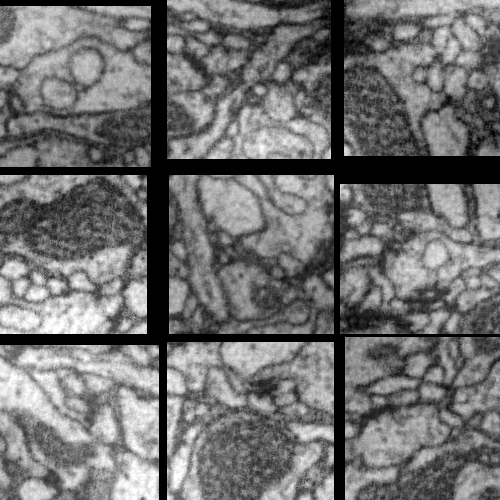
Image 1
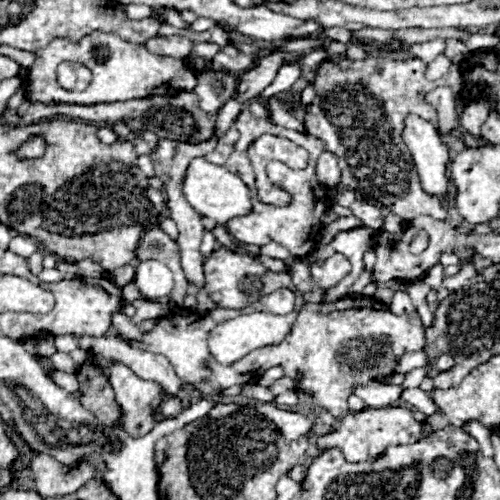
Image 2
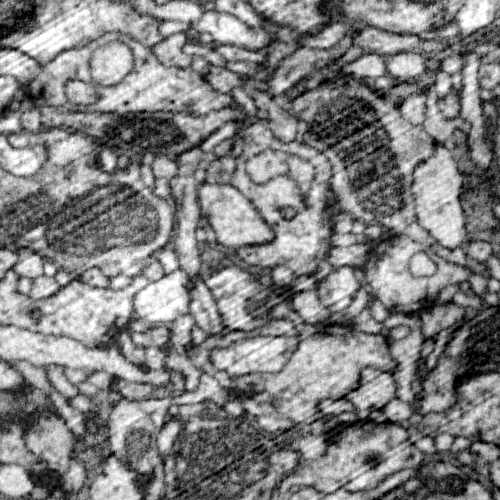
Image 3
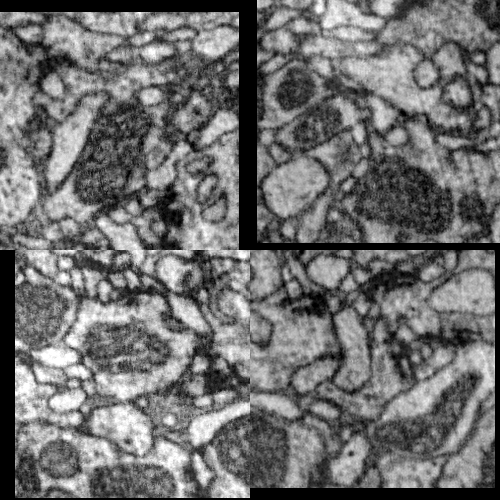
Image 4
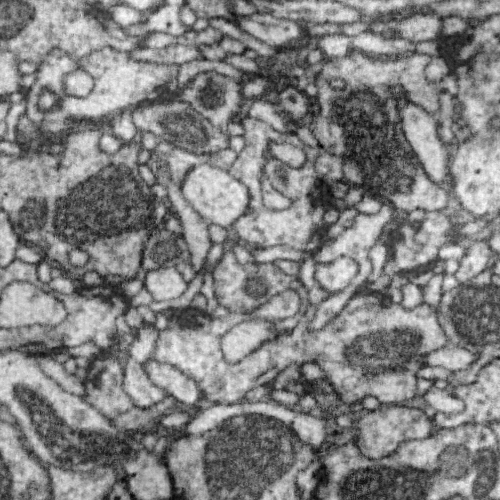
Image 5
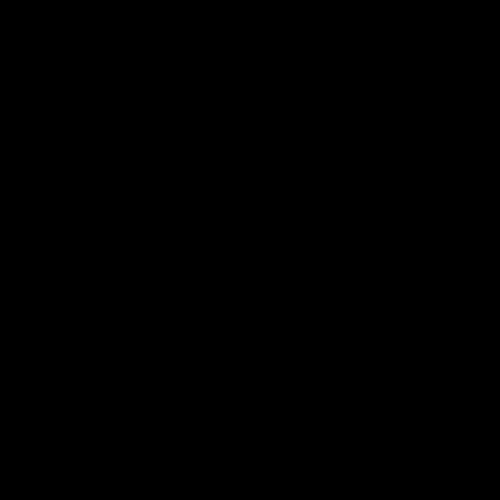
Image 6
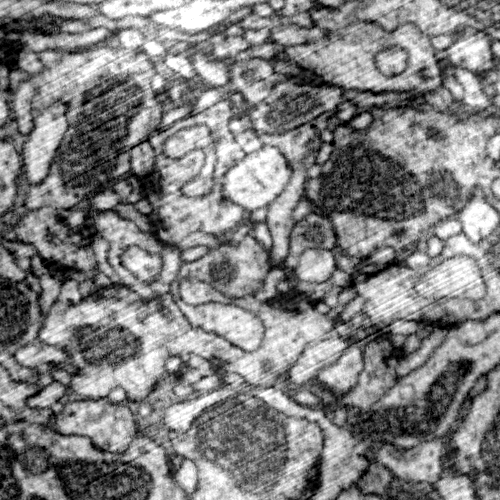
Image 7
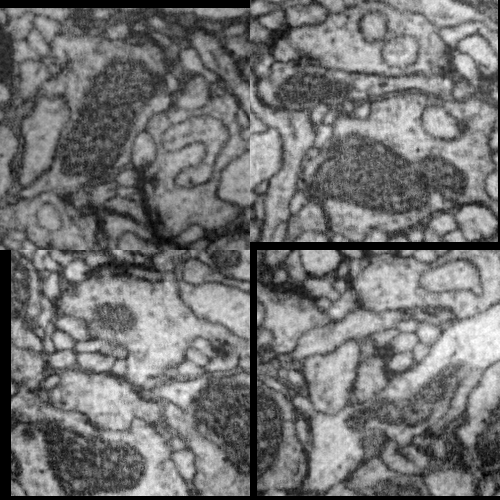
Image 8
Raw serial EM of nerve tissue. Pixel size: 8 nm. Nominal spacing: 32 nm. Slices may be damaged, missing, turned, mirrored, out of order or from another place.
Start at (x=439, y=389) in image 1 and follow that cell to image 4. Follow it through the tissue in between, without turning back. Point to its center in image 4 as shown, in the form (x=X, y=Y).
(x=71, y=400)

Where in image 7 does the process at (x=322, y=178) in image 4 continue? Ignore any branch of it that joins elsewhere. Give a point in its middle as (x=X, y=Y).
(x=255, y=182)

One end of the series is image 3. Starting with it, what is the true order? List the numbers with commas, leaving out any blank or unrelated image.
3, 1, 8, 2, 7, 5, 4

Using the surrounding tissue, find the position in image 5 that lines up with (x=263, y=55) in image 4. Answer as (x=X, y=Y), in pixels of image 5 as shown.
(x=243, y=62)

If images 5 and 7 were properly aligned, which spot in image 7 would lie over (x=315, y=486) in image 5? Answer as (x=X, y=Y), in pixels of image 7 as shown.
(x=176, y=475)

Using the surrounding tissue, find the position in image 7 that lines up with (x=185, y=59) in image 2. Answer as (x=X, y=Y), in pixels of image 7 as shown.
(x=281, y=47)

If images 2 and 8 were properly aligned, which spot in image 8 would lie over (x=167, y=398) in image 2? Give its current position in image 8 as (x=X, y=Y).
(x=301, y=372)

